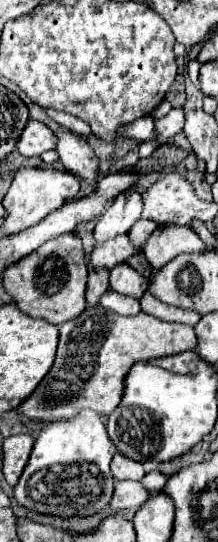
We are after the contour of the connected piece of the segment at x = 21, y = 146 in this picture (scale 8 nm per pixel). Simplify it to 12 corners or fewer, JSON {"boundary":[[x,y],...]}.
{"boundary":[[30,120],[18,142],[24,156],[54,150],[56,134],[42,122]]}

